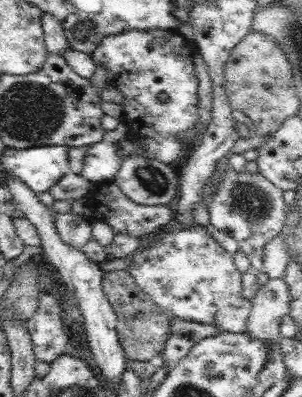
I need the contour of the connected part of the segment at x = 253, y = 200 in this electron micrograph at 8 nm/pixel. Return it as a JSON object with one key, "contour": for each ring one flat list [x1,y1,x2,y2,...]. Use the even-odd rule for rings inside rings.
{"contour":[[228,166,224,179,214,193,211,184,204,185,203,198,208,198,209,223,217,230,227,233,238,242,242,252,250,260,250,267,242,275,242,294,244,298,251,300,255,291,260,287,256,282,256,275,263,273,263,253,265,246,275,239,285,229,286,205,283,199,285,193,280,187,276,187,264,175,258,171,250,173,234,171]]}

